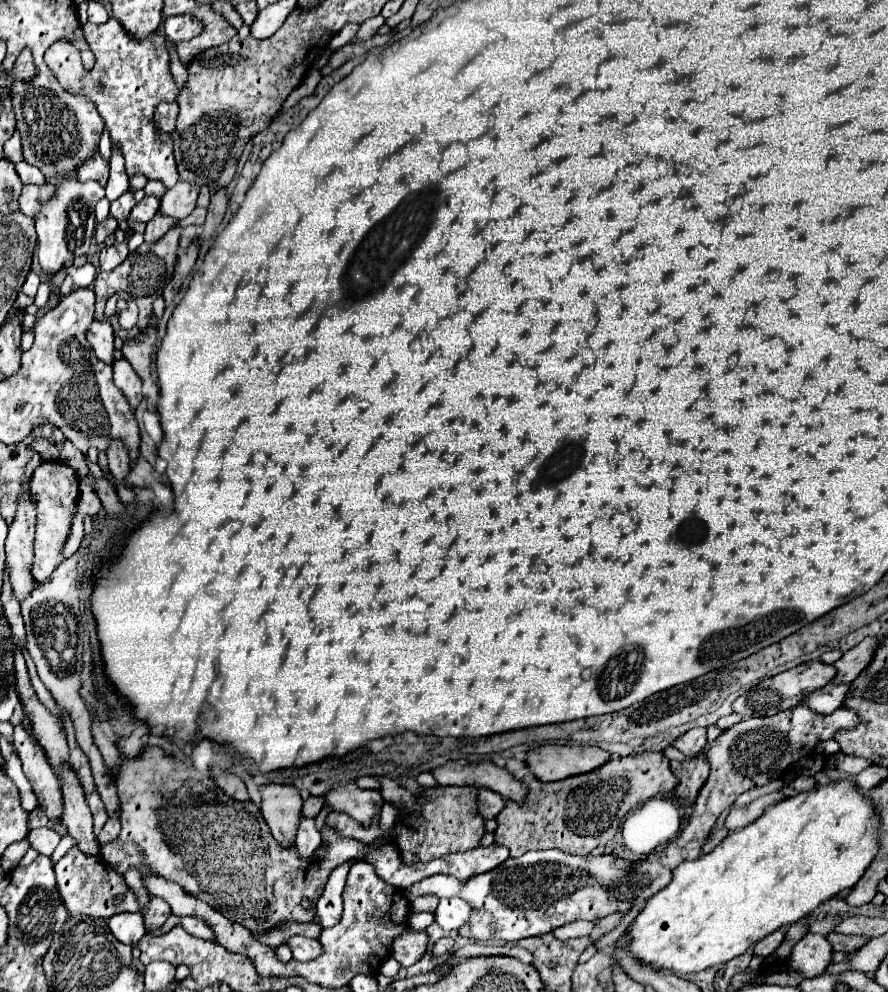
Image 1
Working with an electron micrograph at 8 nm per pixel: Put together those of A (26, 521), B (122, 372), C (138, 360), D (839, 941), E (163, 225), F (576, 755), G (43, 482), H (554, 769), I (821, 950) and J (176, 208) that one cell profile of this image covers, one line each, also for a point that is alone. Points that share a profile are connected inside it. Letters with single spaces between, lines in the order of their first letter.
A
B
C
D
E
F H
G
I
J

